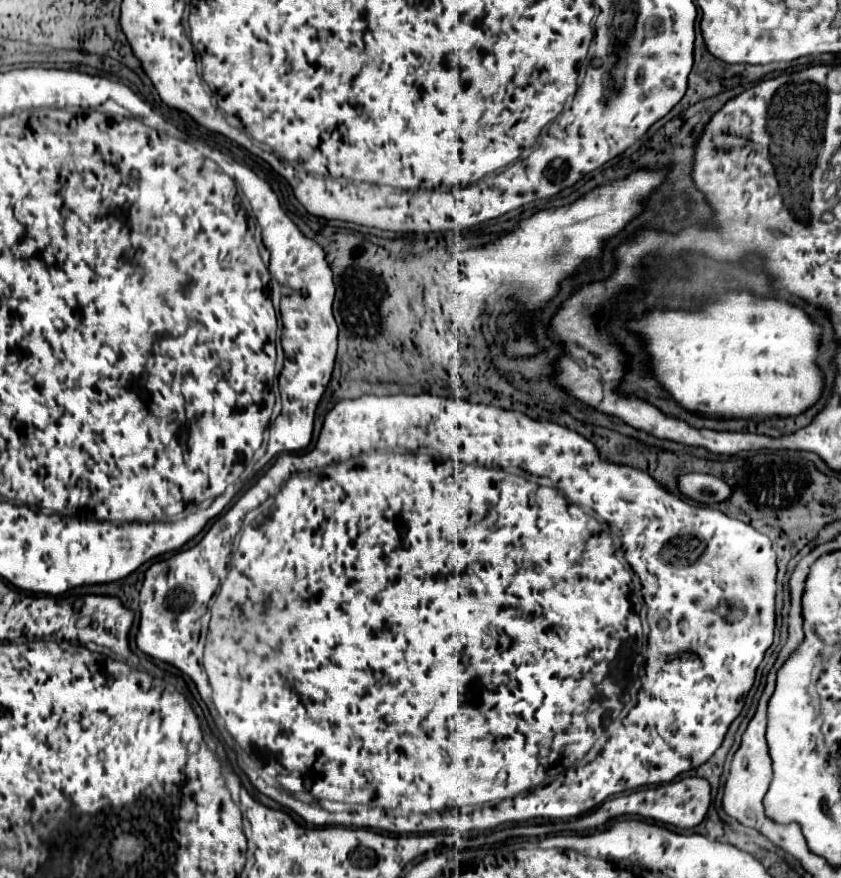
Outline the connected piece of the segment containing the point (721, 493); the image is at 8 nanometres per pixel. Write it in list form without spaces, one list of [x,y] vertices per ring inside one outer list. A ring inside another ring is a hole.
[[[701,473],[685,475],[679,481],[679,489],[683,495],[701,505],[713,505],[729,497],[729,485],[717,481],[717,477],[713,475],[701,475]]]

